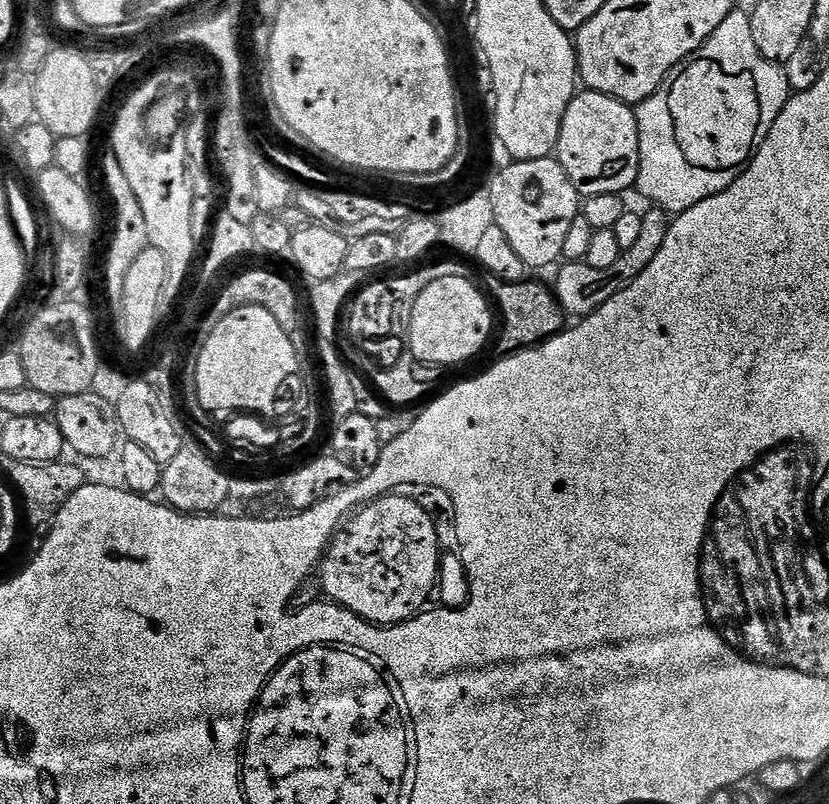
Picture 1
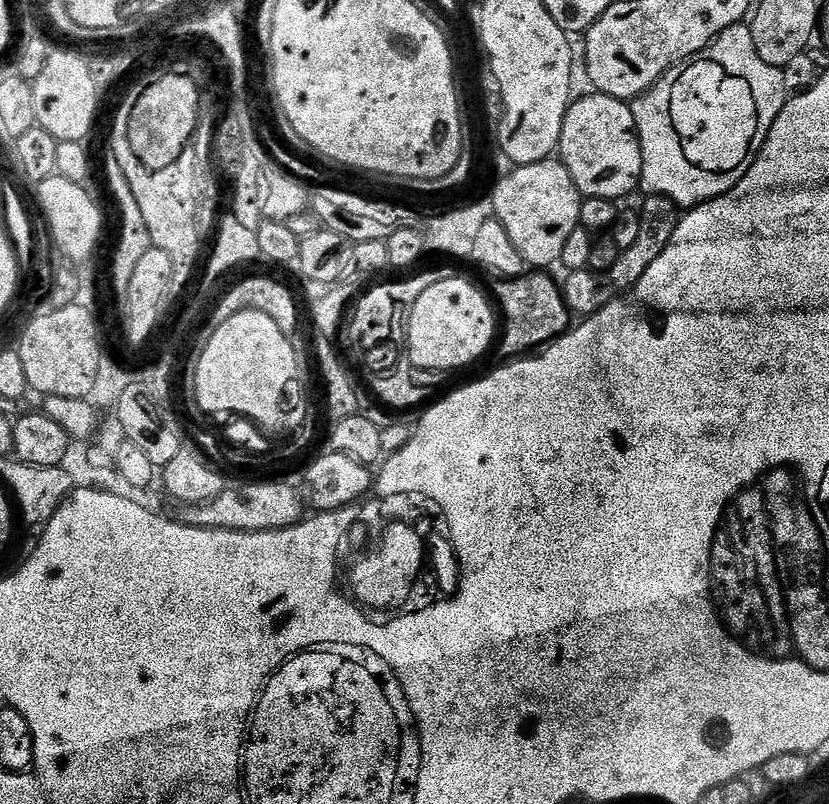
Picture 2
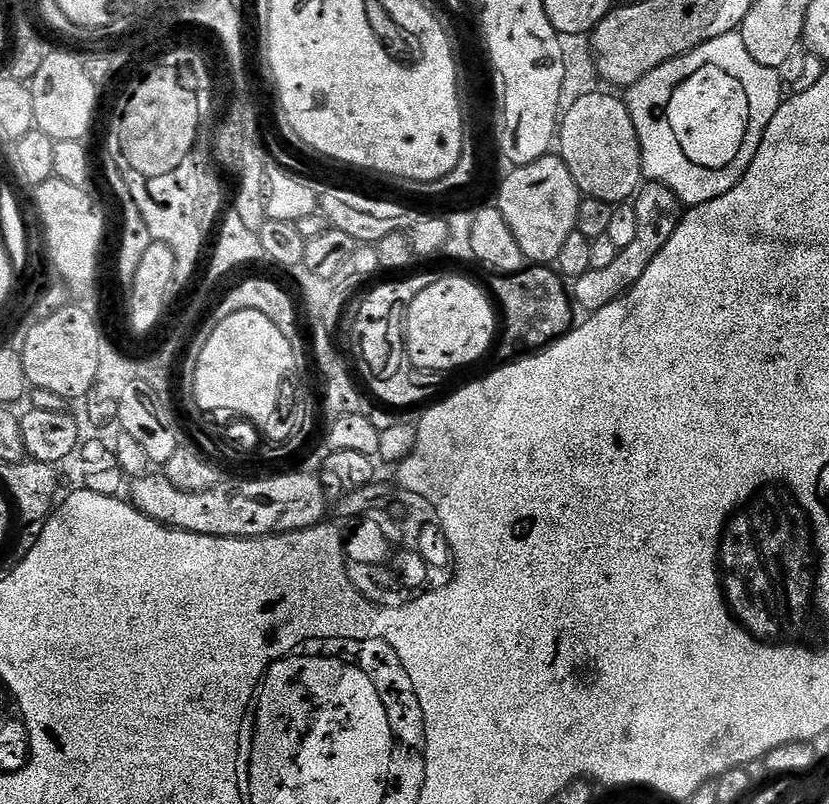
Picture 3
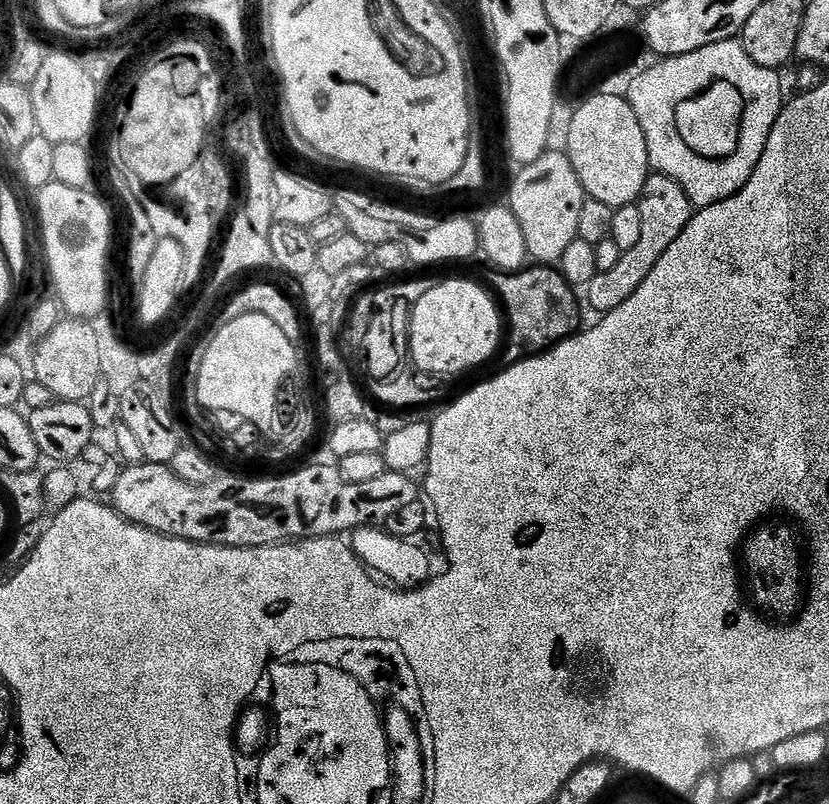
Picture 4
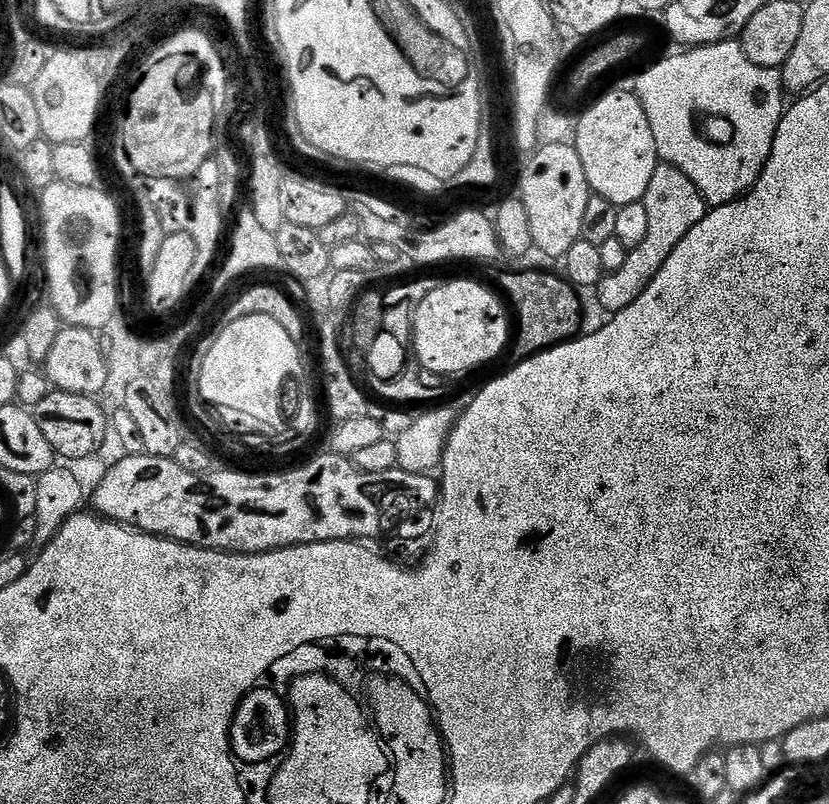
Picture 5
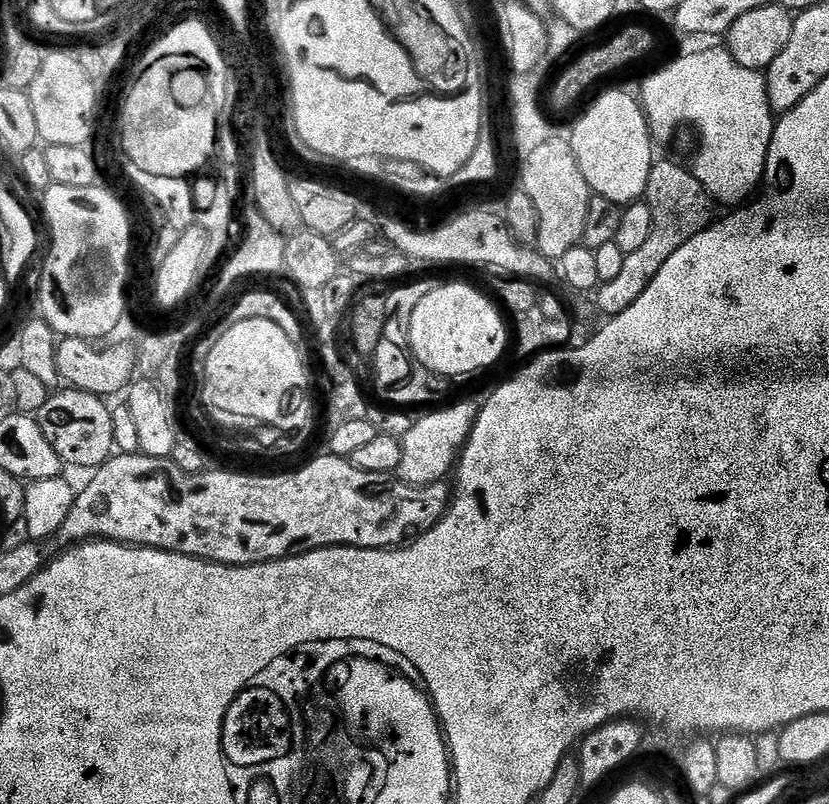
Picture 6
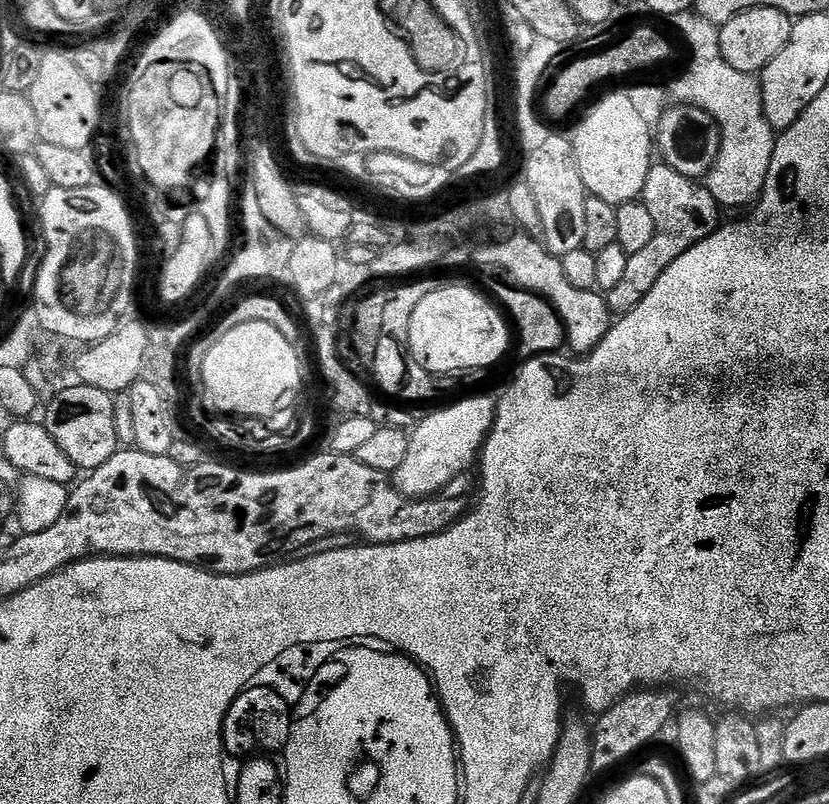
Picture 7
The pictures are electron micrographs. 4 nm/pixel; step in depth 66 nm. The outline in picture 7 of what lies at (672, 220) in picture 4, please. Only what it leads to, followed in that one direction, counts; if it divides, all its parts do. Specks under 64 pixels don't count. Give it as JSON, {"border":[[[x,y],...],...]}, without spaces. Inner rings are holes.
{"border":[[[653,163],[652,169],[646,174],[646,186],[642,193],[642,202],[646,210],[654,217],[654,238],[638,254],[628,258],[626,262],[626,275],[618,281],[618,286],[606,294],[608,308],[617,317],[625,316],[662,278],[662,274],[686,250],[693,248],[698,242],[702,242],[716,229],[721,227],[721,209],[716,199],[708,193],[703,183],[690,177],[683,177],[677,170],[671,169],[666,163]]]}

